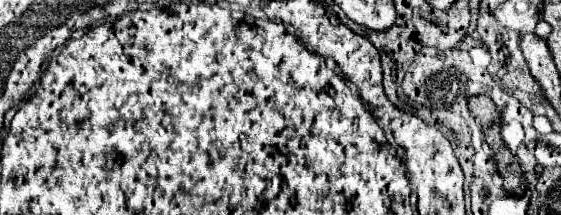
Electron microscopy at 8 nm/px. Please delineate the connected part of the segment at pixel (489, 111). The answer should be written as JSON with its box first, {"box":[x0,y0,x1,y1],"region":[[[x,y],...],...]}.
{"box":[469,96,499,128],"region":[[[473,96],[469,100],[469,110],[475,118],[479,118],[483,122],[483,128],[489,128],[493,122],[499,120],[497,106],[493,104],[493,100],[489,96]]]}

